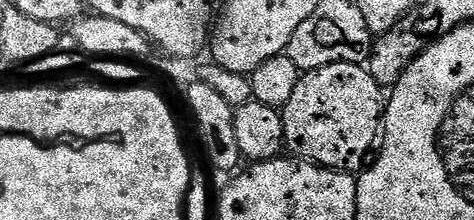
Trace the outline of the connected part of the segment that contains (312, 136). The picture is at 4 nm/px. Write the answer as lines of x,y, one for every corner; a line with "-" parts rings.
335,62
301,73
298,88
294,88
290,100
282,108
284,145
295,157
314,162
317,166
326,166
329,170
359,171
360,161
367,156
368,149
377,145
385,105
386,98
382,87
372,79
372,75
363,65
355,62

